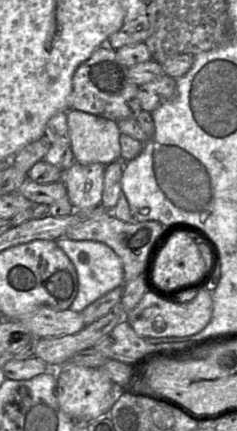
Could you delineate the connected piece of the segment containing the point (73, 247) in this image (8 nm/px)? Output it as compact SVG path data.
M59 238L58 247L73 263L78 278L78 293L70 306L70 310L81 313L88 305L110 292L124 285L124 269L119 256L112 248L104 243L89 240L70 240Z

